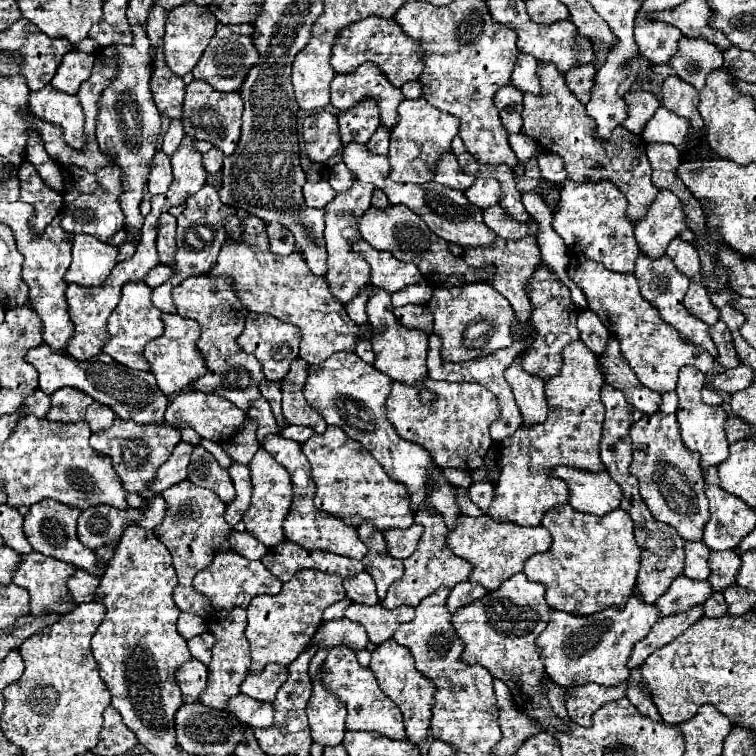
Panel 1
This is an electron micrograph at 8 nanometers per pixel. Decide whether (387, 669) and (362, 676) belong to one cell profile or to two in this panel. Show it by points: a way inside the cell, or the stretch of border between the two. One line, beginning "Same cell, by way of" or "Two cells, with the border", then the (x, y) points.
Two cells, with the border (369, 667), (376, 676), (380, 689), (396, 703), (398, 709), (402, 712), (407, 738)

